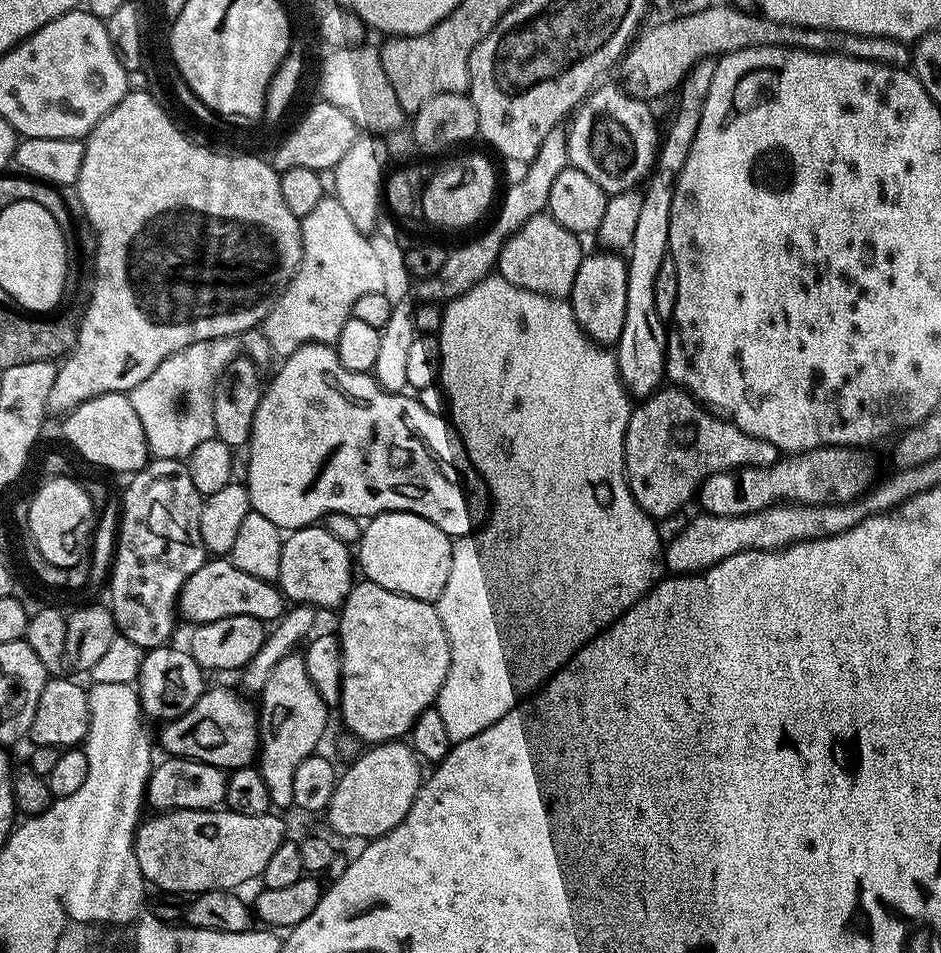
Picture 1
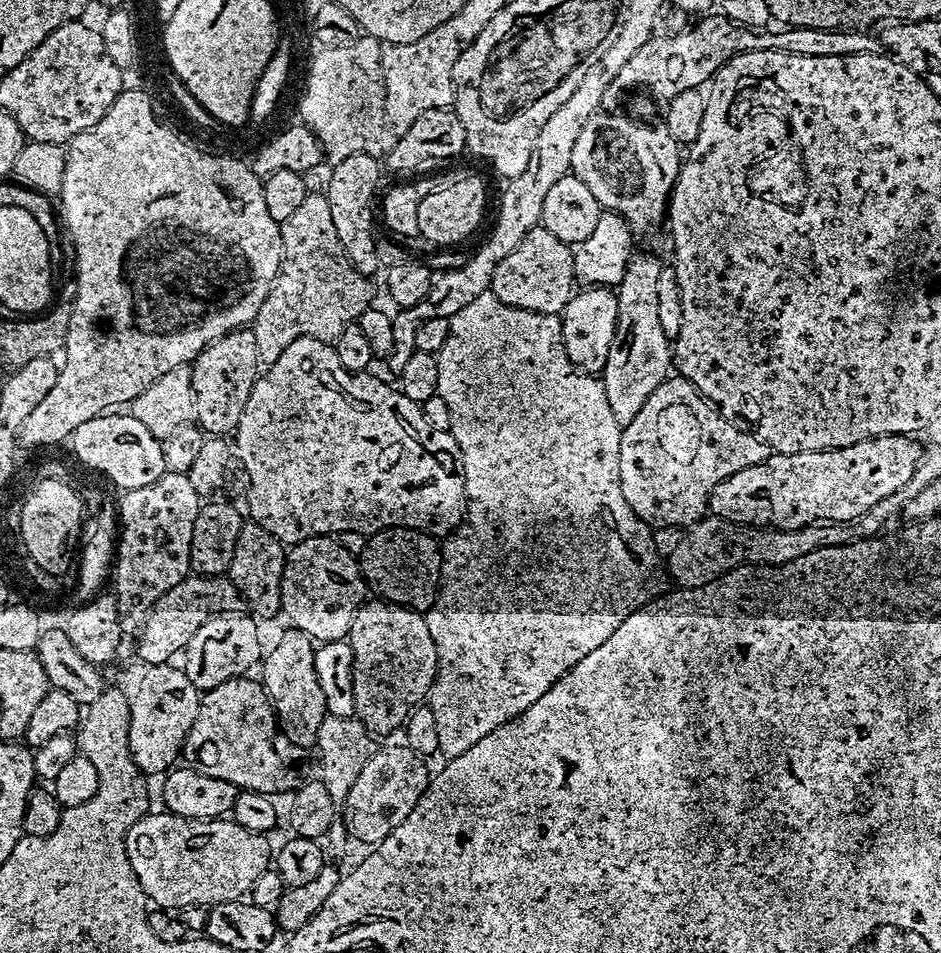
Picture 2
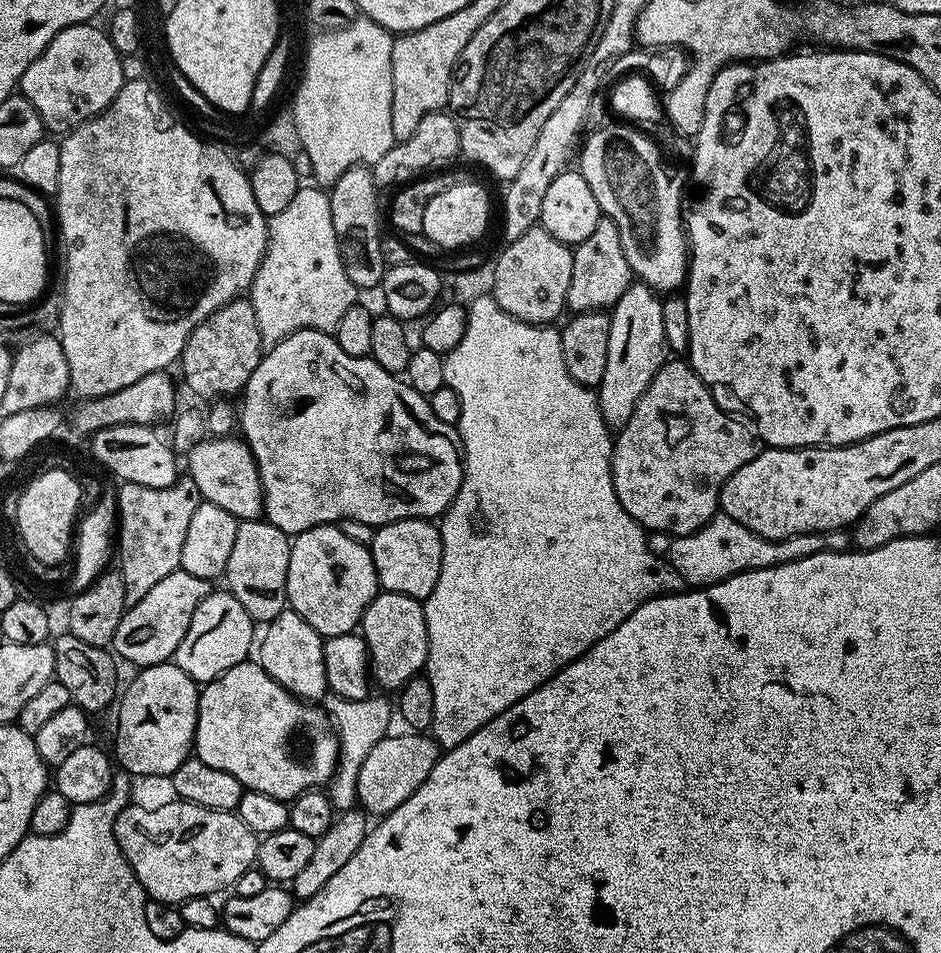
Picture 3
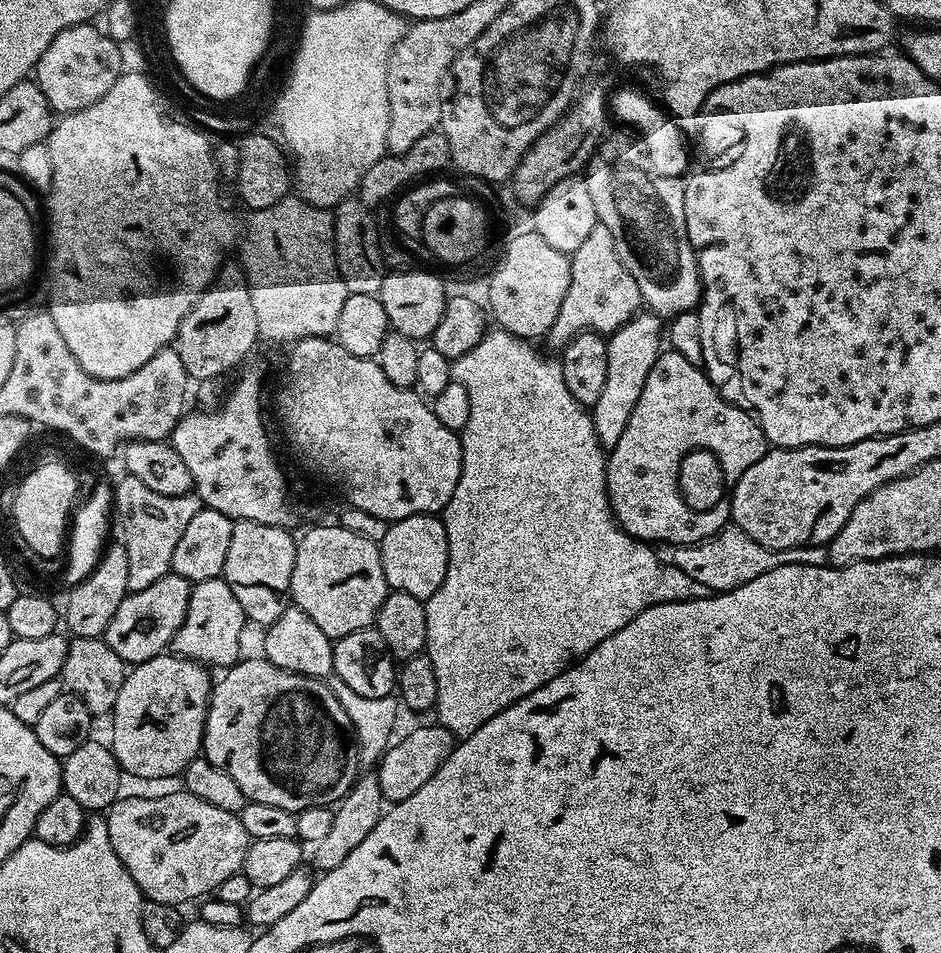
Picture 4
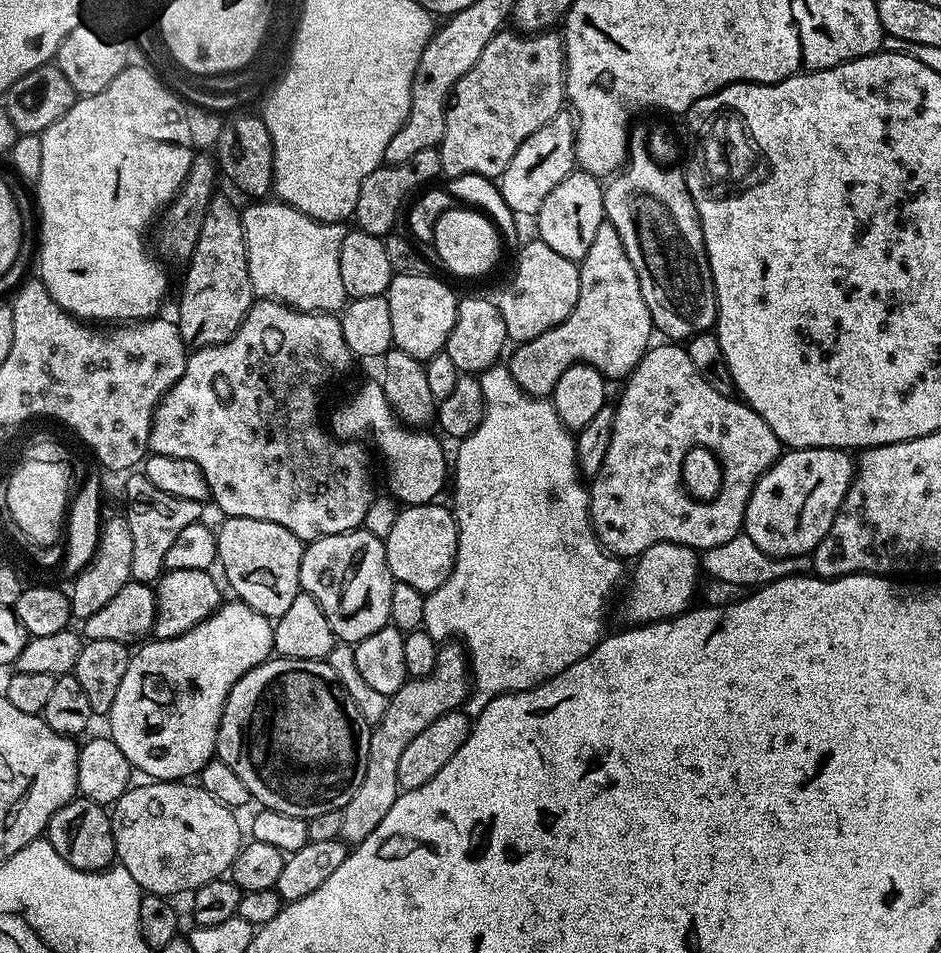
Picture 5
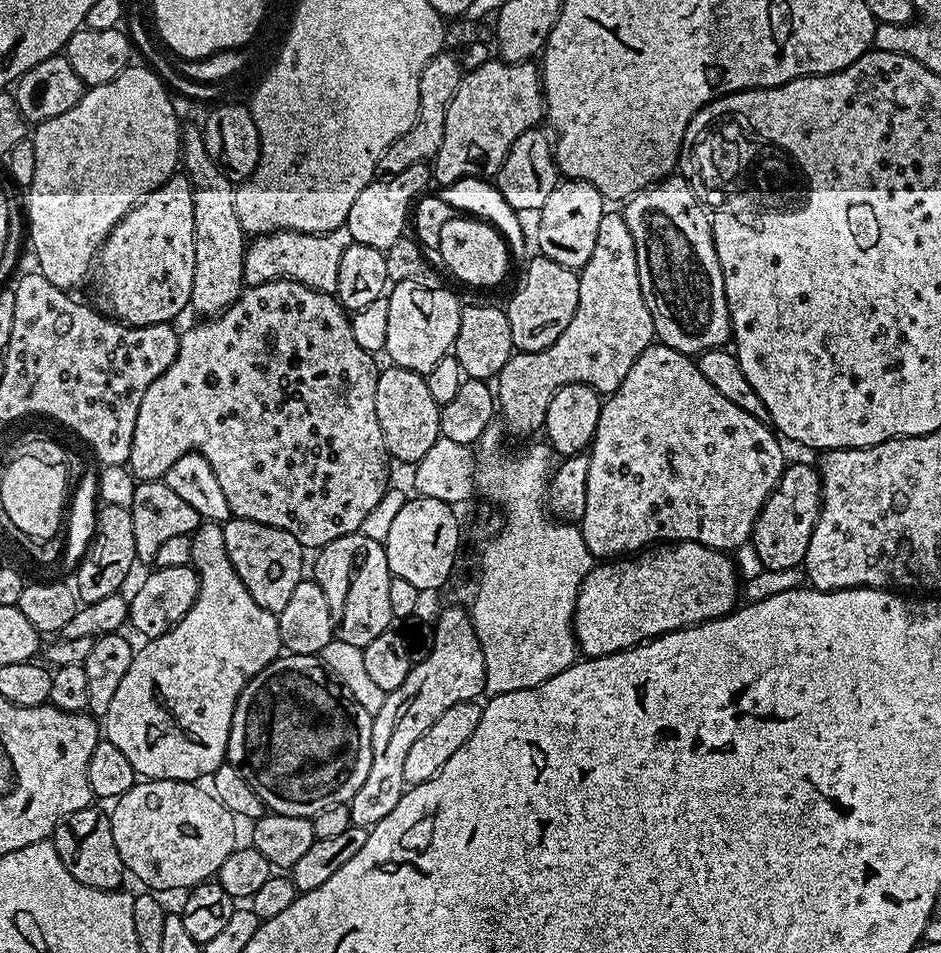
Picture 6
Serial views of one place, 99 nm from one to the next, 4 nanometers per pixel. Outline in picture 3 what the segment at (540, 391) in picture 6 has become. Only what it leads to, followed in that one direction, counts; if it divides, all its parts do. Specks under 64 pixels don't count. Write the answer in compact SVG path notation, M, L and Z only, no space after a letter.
M601 215L598 226L594 226L594 234L575 245L572 253L572 273L570 274L570 290L568 291L569 309L573 313L595 312L611 309L613 304L626 294L628 285L633 283L632 267L626 262L626 254L622 250L622 238L618 234L618 226L609 216Z

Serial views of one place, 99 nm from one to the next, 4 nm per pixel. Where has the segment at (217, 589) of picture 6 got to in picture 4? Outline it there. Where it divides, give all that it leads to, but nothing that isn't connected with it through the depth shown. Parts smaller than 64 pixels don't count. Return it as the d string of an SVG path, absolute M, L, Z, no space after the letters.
M161 654L135 665L125 675L122 694L110 713L112 740L110 747L125 773L133 772L144 780L164 780L167 776L179 777L204 747L204 723L208 717L208 697L212 694L213 681L208 680L205 665L175 654Z

